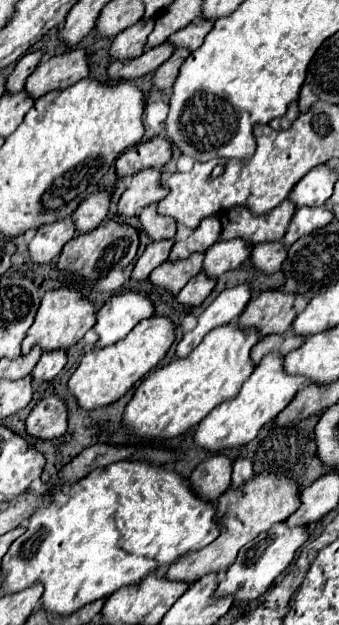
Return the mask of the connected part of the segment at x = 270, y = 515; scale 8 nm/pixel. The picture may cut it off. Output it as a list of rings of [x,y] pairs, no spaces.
[[[260,474],[254,476],[244,488],[228,488],[216,502],[216,524],[220,526],[220,536],[204,546],[200,552],[194,552],[192,556],[184,556],[184,560],[178,560],[168,568],[166,578],[174,582],[186,582],[194,584],[206,574],[224,574],[230,564],[236,560],[238,550],[248,544],[252,538],[256,538],[260,532],[272,528],[274,524],[284,522],[292,512],[298,508],[298,486],[292,478],[278,478],[274,474]]]

